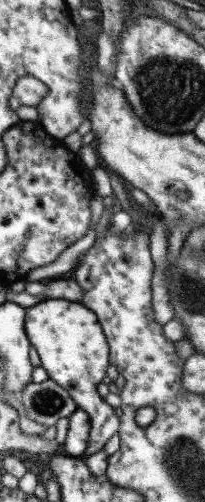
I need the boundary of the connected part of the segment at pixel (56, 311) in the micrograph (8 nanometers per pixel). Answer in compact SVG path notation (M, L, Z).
M45 298L32 306L26 307L25 310L24 332L29 344L34 347L38 354L40 366L46 371L48 379L53 380L58 386L68 391L70 398L76 403L78 409L88 413L90 430L82 458L94 454L103 448L104 443L110 436L117 434L119 424L114 409L104 402L104 399L96 391L96 385L102 382L102 378L106 374L106 367L109 365L106 337L102 334L98 322L96 322L96 316L81 302L68 302L64 299Z

